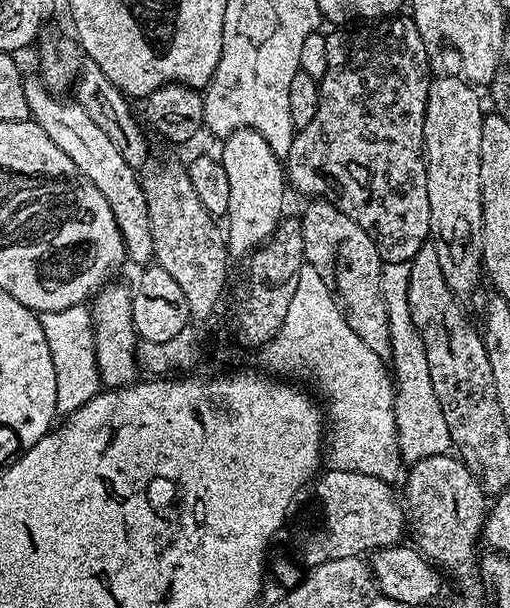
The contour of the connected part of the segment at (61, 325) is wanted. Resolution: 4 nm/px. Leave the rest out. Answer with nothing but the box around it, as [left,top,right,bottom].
[39,304,102,416]

